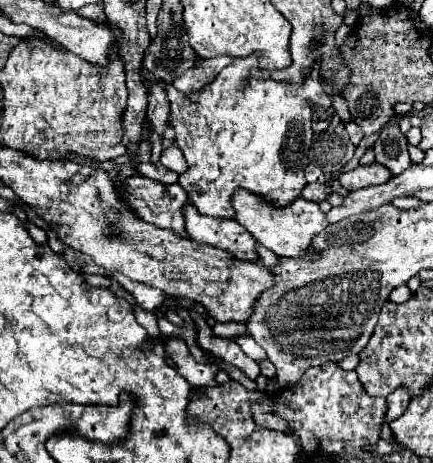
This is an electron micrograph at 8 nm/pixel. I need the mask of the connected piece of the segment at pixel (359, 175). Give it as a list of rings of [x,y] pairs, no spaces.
[[[370,164],[370,166],[358,166],[354,170],[340,174],[338,182],[346,190],[358,190],[358,188],[366,188],[366,186],[384,184],[390,178],[392,178],[392,174],[388,168],[384,168],[382,164]]]

